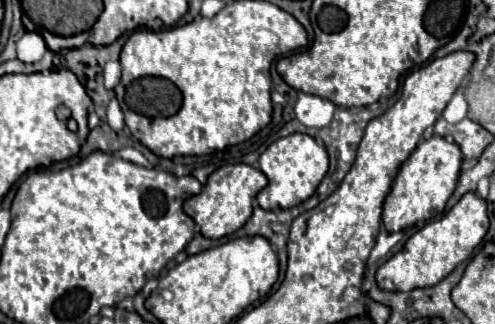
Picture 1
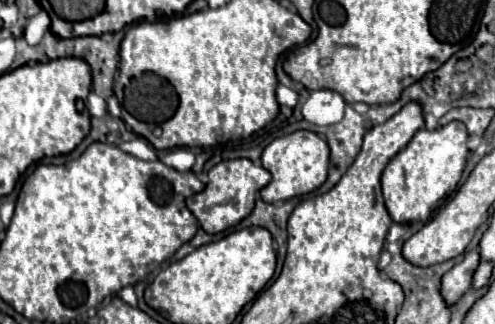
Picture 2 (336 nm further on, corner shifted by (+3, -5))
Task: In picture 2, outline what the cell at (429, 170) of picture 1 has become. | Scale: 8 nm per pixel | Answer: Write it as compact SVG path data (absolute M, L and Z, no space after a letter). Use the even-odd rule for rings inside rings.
M450 121L434 131L420 129L412 141L386 165L382 173L382 195L394 223L428 221L438 205L456 191L468 159L466 141L468 131L462 121Z

